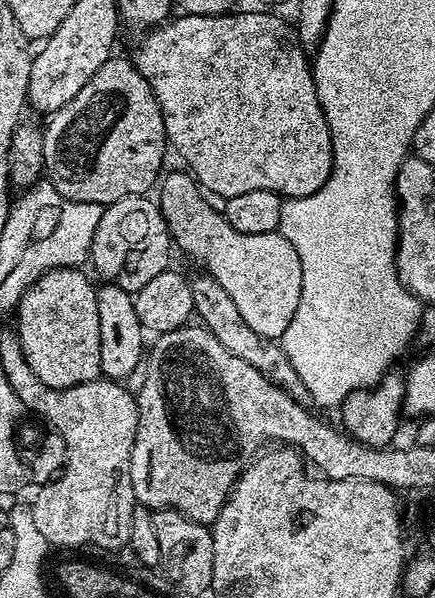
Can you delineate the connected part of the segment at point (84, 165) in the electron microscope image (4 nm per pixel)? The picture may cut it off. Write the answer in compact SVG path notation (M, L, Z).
M130 58L107 59L105 65L101 65L93 77L89 77L85 89L81 89L73 101L69 101L48 119L51 120L47 123L47 132L41 135L43 166L47 171L59 175L54 176L53 182L67 199L106 205L116 203L126 195L147 195L150 187L152 190L156 186L161 175L159 170L163 167L163 150L169 147L167 130L158 97Z

